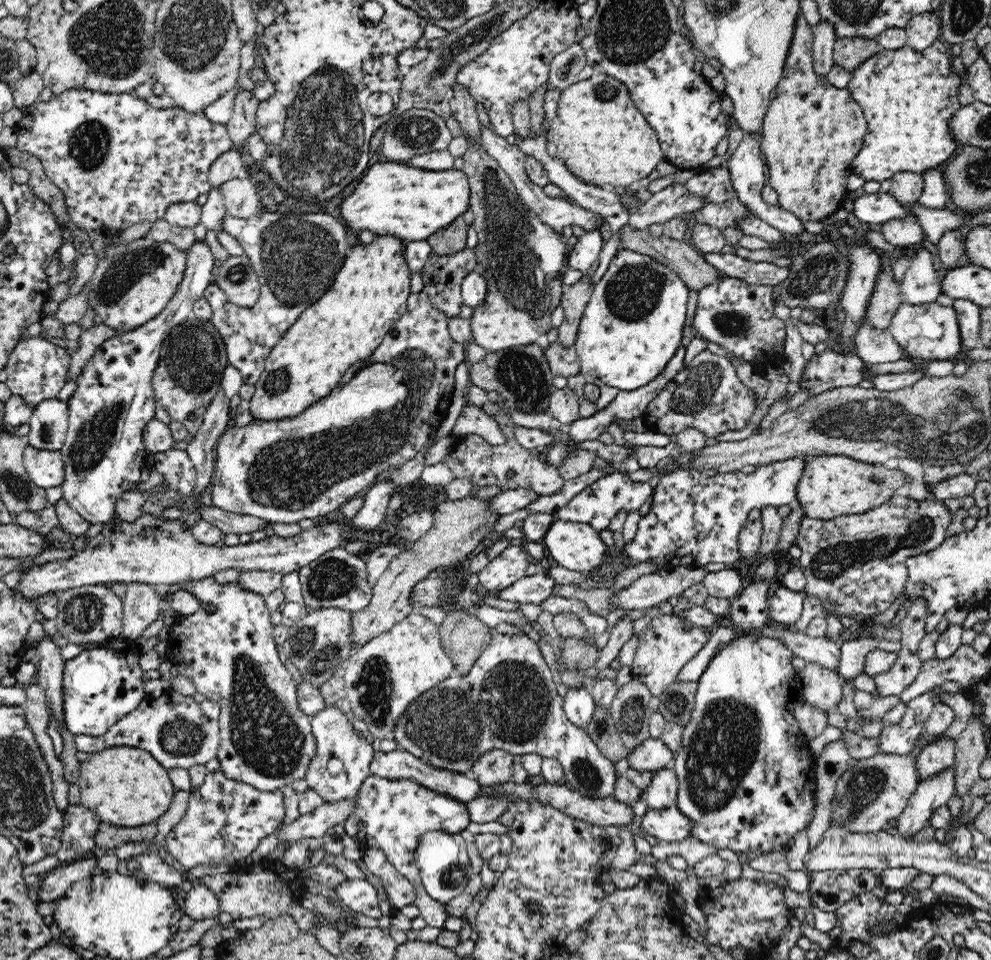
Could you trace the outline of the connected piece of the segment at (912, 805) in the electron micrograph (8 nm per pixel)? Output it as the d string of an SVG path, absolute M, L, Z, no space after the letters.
M950 764L950 768L919 780L895 828L901 836L911 839L912 834L928 825L934 810L946 805L955 794L955 764Z

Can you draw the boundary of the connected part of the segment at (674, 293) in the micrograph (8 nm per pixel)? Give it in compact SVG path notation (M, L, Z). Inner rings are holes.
M624 248L617 250L610 266L594 285L592 294L596 298L588 301L573 342L582 374L588 373L619 390L634 390L655 379L681 347L689 291L683 279L655 258Z

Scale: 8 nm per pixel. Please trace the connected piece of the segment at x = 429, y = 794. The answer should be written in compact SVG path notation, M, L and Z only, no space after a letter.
M370 775L362 783L357 794L357 803L352 814L343 822L344 830L364 852L368 848L382 850L387 859L405 876L415 888L413 904L418 906L420 917L432 928L444 929L449 914L443 903L430 898L420 882L419 869L415 864L415 853L422 834L442 831L461 833L468 823L468 811L464 801L437 793L410 779L387 779Z

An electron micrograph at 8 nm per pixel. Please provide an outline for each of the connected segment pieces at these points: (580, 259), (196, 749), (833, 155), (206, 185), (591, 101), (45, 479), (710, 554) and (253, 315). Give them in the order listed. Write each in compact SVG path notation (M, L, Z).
M597 230L585 232L578 238L578 242L566 256L566 268L580 270L586 273L588 268L596 262L603 249L602 238Z
M170 687L159 697L148 695L138 709L123 716L110 730L99 737L76 735L80 752L93 754L110 746L131 746L149 752L166 770L189 769L216 758L219 746L219 721L208 718L190 696L183 696Z
M798 10L783 76L763 119L760 144L761 155L767 165L767 184L777 192L779 206L794 214L799 221L820 221L833 216L841 208L847 193L846 178L853 173L853 159L862 149L868 132L864 111L852 99L850 89L836 88L827 77L818 77L813 65L812 47L813 27L806 21L804 13Z
M87 89L66 90L61 94L54 95L48 102L37 101L34 105L23 110L23 118L13 129L18 134L18 150L22 150L36 156L42 162L48 178L64 193L64 203L68 210L68 215L77 228L86 232L102 231L113 236L119 232L130 228L138 222L148 221L156 223L163 219L166 210L174 202L188 202L196 200L200 194L206 194L212 185L209 181L209 170L213 162L218 160L222 154L233 150L229 132L226 125L220 125L206 119L200 113L185 112L181 108L168 108L168 110L157 110L152 108L144 99L140 99L135 93L105 94L101 91L90 91Z
M594 73L588 80L576 82L559 95L557 116L548 124L551 141L558 149L556 158L568 168L574 176L585 183L611 190L636 186L637 182L647 178L665 160L655 130L634 107L629 91L616 78L606 74Z
M28 444L23 452L23 463L29 477L40 488L60 486L64 482L64 461L59 450L44 450Z
M796 457L756 466L750 474L740 469L707 476L688 466L665 473L652 490L649 510L639 520L634 538L622 546L619 554L629 565L622 570L647 561L657 566L651 574L671 572L683 565L704 567L720 563L736 567L741 558L738 537L743 525L749 522L748 514L754 508L794 505L802 466L804 457Z
M261 210L257 215L246 219L227 214L223 219L223 230L239 240L244 249L244 255L250 259L260 280L263 281L260 286L260 296L256 304L250 308L231 303L218 285L208 285L203 296L209 302L213 312L211 321L226 345L228 364L240 371L242 380L246 384L254 385L258 382L264 370L265 361L277 342L304 310L318 302L318 299L330 290L351 248L346 240L346 227L326 213L296 214Z

